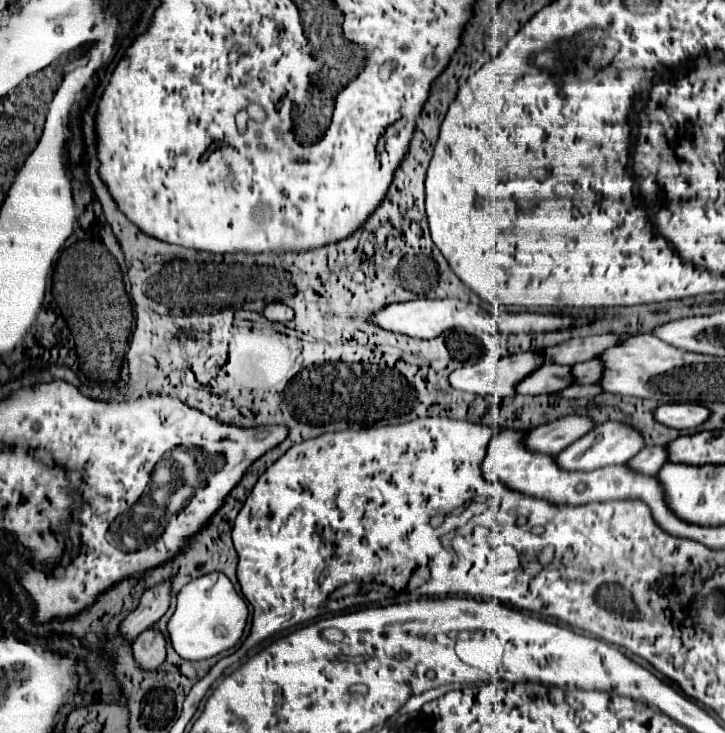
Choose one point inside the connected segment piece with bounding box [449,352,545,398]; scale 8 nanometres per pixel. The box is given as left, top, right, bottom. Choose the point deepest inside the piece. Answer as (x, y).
(498, 378)

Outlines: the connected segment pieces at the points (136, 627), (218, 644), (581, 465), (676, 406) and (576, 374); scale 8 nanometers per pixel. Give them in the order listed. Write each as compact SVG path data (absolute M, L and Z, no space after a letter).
M161 582L159 586L147 590L141 596L139 606L125 616L119 626L121 638L133 642L143 630L151 628L169 608L169 582Z
M205 574L179 590L177 608L167 622L169 644L183 660L199 662L213 658L239 642L247 624L247 614L249 610L245 600L235 592L233 584L225 574Z
M605 422L601 426L591 428L591 432L587 432L583 438L575 440L571 446L567 446L563 452L559 452L555 462L561 470L567 470L567 472L575 472L575 470L587 472L587 470L613 466L613 464L625 464L641 448L643 448L643 436L639 436L639 432L635 432L633 428L627 428L625 424L619 424L619 422Z
M674 402L657 406L653 416L659 424L677 430L687 430L703 424L709 418L709 410L695 402Z
M587 360L571 366L571 376L577 384L595 384L603 374L601 360Z

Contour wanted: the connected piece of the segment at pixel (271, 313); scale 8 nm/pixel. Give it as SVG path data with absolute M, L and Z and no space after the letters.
M279 302L267 304L265 310L263 310L263 314L269 320L273 320L273 322L287 322L287 320L293 318L293 310L289 306L285 306L285 304L279 304Z

